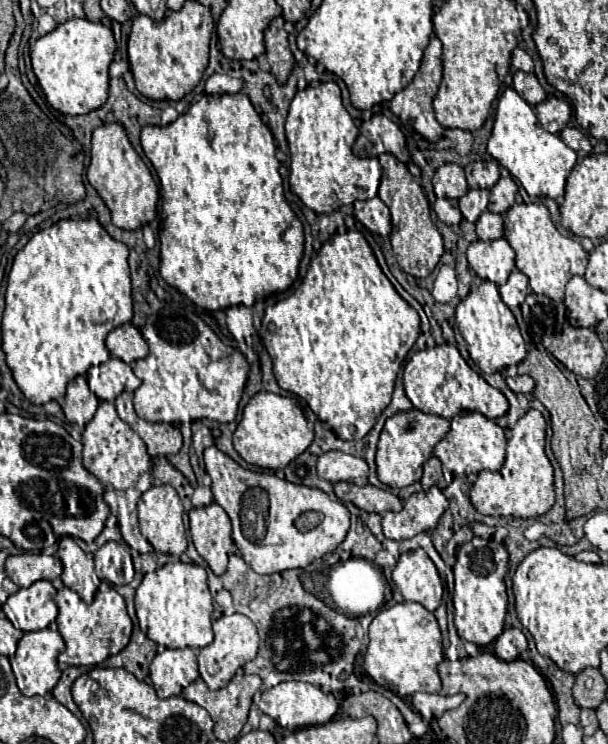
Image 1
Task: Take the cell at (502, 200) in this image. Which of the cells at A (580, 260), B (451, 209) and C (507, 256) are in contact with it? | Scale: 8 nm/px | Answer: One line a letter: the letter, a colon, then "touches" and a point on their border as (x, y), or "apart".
A: touches (510, 207)
B: apart
C: apart

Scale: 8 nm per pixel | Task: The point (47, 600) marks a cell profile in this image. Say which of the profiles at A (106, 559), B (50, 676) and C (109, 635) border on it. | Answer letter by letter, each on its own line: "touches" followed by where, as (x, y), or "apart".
A: apart
B: touches (39, 629)
C: touches (56, 607)

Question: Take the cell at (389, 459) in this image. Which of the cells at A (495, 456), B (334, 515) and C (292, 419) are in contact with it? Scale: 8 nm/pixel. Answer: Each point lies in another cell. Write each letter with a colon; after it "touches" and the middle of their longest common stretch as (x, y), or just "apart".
A: touches (442, 438)
B: apart
C: apart

